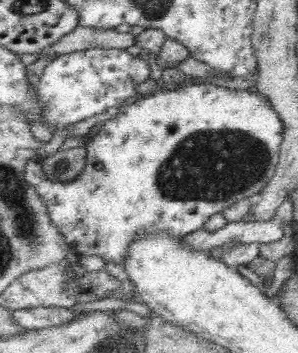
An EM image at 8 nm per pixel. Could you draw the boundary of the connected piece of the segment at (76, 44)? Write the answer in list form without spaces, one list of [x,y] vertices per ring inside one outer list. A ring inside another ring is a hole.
[[[80,26],[70,35],[64,36],[58,44],[44,50],[44,54],[37,54],[36,60],[52,56],[52,54],[66,54],[87,48],[126,49],[136,44],[136,36],[130,31],[117,32],[116,29]]]

